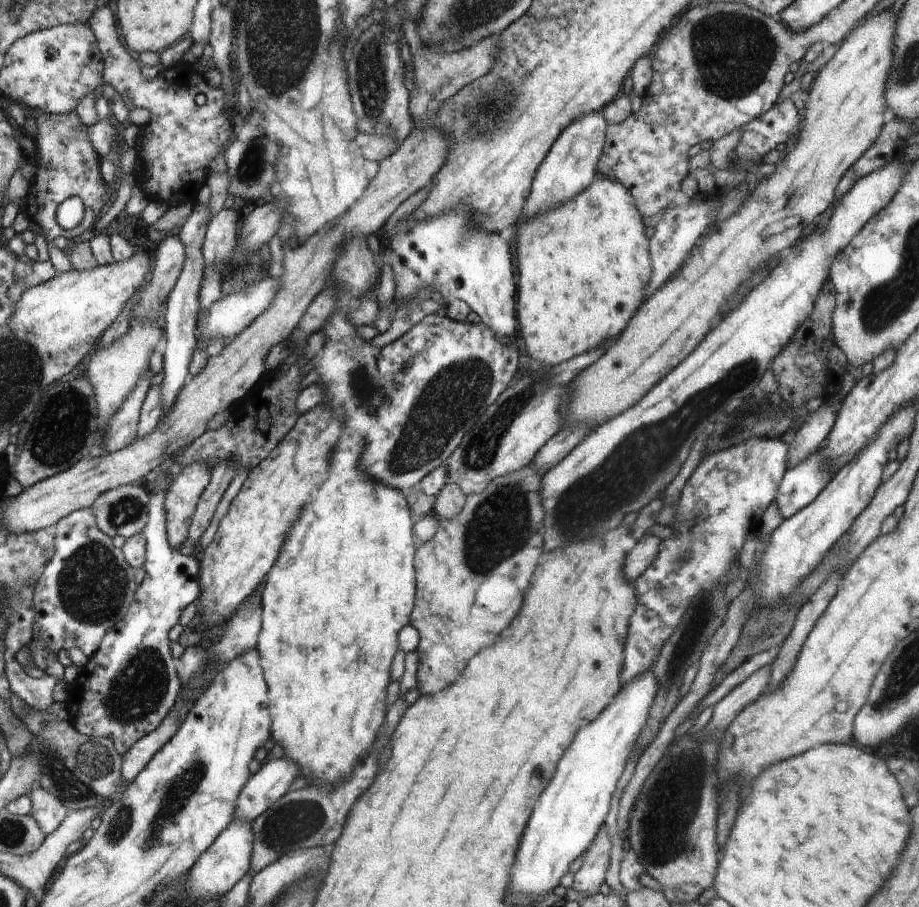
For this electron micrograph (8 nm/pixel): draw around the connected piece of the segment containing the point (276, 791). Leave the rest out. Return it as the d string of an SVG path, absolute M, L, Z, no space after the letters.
M284 756L280 760L268 760L263 762L262 767L256 772L252 773L251 780L240 792L238 803L236 804L236 818L242 822L252 824L262 812L266 812L276 800L282 798L288 792L290 784L300 776L300 766L296 766L292 760L288 760Z

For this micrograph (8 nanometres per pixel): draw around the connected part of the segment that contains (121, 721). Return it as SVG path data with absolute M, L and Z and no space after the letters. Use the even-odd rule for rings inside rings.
M170 474L158 478L155 493L152 493L150 499L150 522L144 531L148 538L148 556L144 566L146 576L138 589L136 600L126 620L108 632L100 650L82 667L81 675L70 684L66 700L70 720L80 732L112 739L122 755L128 754L140 740L158 730L178 704L183 689L183 682L178 676L181 660L172 654L170 632L176 624L180 624L182 612L190 604L198 604L202 598L201 562L192 555L184 555L176 550L169 537L166 488L169 488L170 483Z

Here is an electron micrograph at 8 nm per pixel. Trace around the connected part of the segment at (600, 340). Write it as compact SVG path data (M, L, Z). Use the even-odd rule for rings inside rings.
M596 176L592 180L591 186L576 196L574 200L560 204L544 214L538 214L517 228L517 239L514 241L514 246L516 247L517 271L519 272L519 311L516 314L519 316L520 334L524 338L528 354L533 362L550 367L572 360L586 352L592 352L594 348L600 348L606 340L617 338L622 334L632 316L636 314L648 297L646 292L648 292L648 283L652 278L653 258L652 254L648 254L648 238L644 236L644 224L640 218L640 211L636 210L636 207L631 193L628 192L625 185L620 184L620 181Z

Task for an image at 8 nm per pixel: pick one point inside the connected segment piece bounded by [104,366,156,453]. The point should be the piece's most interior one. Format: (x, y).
(124, 429)

